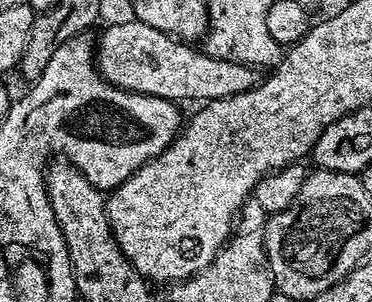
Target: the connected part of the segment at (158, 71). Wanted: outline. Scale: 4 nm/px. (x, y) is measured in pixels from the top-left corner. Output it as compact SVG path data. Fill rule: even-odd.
M129 19L110 25L96 44L96 66L101 75L117 88L175 102L205 102L247 92L261 83L261 73L253 65L217 59L147 23Z

